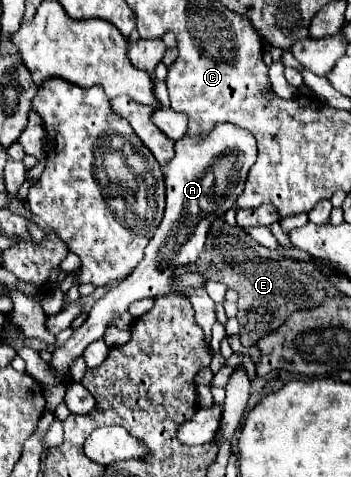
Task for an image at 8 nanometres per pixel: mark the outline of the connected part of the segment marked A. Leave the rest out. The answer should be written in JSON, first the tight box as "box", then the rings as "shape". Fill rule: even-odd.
{"box":[51,124,257,378],"shape":[[[221,124],[217,130],[201,136],[183,136],[175,142],[175,154],[163,168],[165,174],[165,186],[167,186],[167,206],[163,220],[159,228],[155,230],[155,236],[145,248],[145,258],[137,264],[137,268],[127,276],[123,282],[119,282],[115,288],[109,288],[105,296],[101,296],[93,308],[87,314],[87,320],[73,330],[73,336],[53,352],[51,366],[65,378],[69,372],[69,364],[75,356],[83,354],[83,350],[99,340],[107,326],[117,326],[121,330],[131,330],[133,318],[127,308],[135,300],[151,298],[157,294],[165,294],[171,288],[171,274],[173,264],[187,264],[199,258],[203,252],[207,230],[213,218],[223,216],[225,210],[233,208],[233,202],[237,194],[241,194],[245,184],[245,174],[253,166],[257,158],[257,146],[255,138],[237,126]]]}

